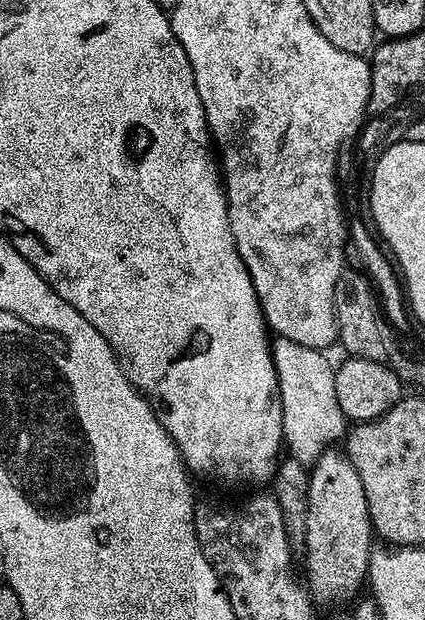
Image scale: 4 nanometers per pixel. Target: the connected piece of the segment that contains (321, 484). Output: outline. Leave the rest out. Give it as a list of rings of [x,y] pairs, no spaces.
[[[330,447],[326,452],[322,453],[317,462],[309,470],[310,482],[308,483],[308,527],[306,528],[306,543],[304,546],[304,554],[306,553],[306,577],[304,573],[304,581],[310,590],[310,596],[315,602],[321,601],[346,601],[358,588],[365,586],[368,581],[370,572],[370,555],[372,552],[372,544],[370,545],[370,537],[372,538],[372,526],[370,524],[370,512],[368,511],[368,499],[364,499],[364,483],[360,483],[360,475],[356,475],[356,467],[352,467],[352,463],[346,458],[345,452]]]

